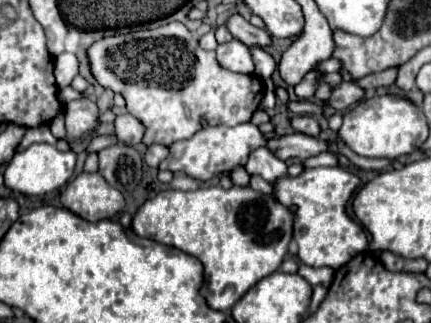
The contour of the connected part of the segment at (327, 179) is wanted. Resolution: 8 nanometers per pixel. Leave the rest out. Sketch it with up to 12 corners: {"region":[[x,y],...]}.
{"region":[[305,168],[273,182],[297,206],[299,260],[333,270],[367,250],[347,214],[359,176]]}

